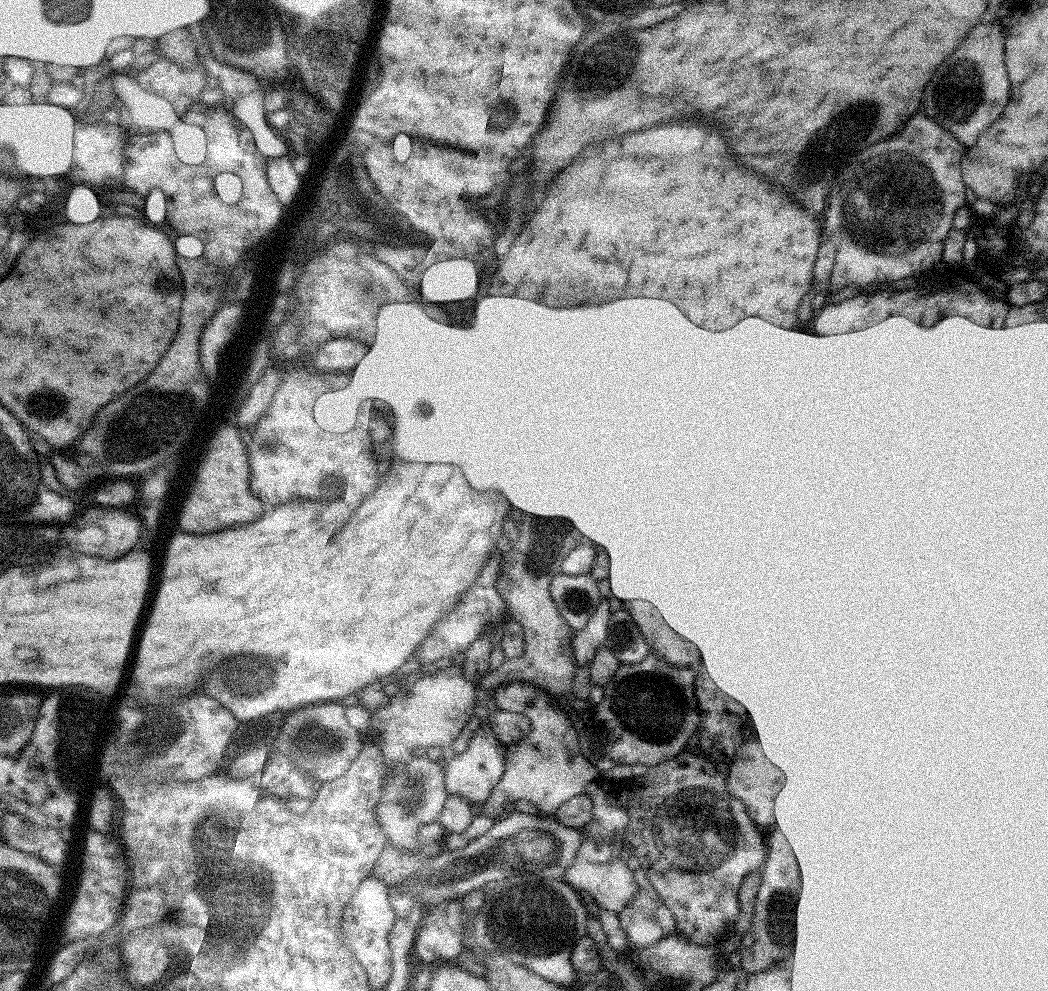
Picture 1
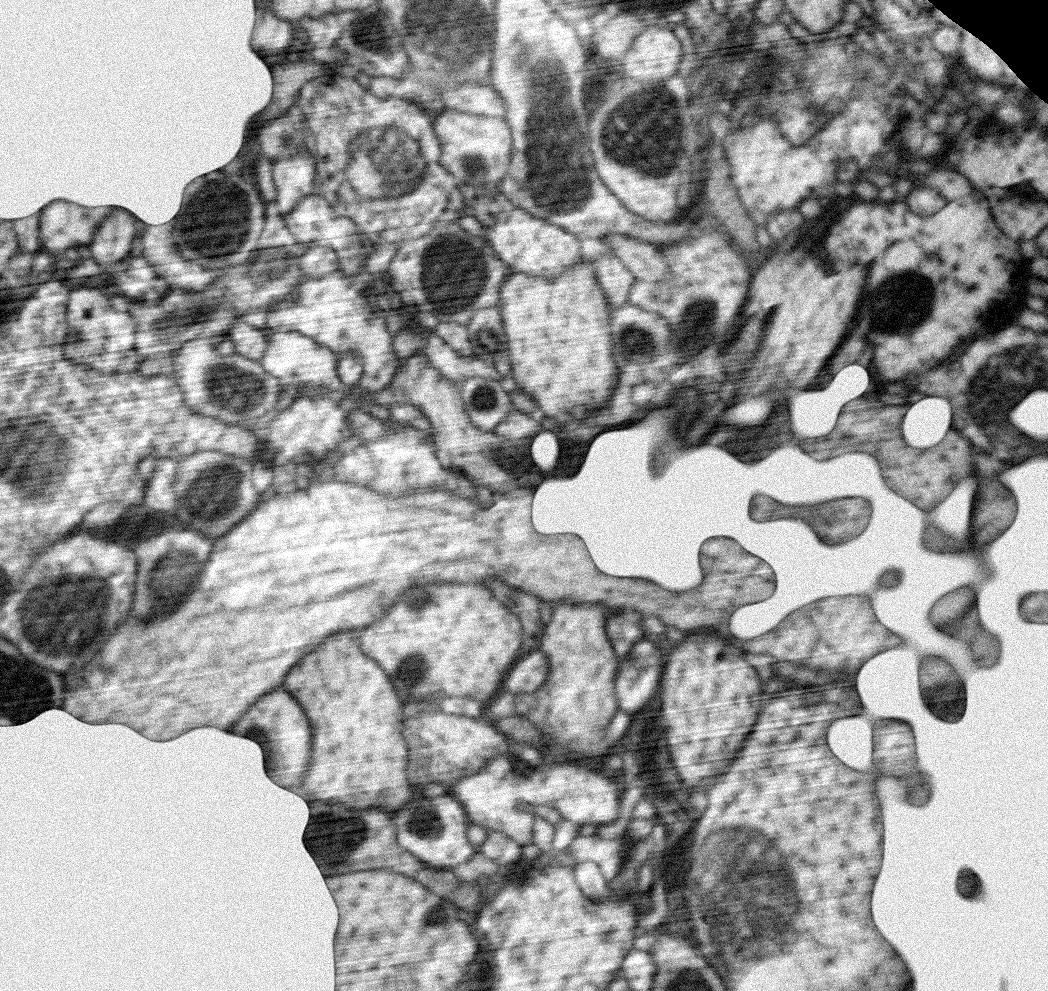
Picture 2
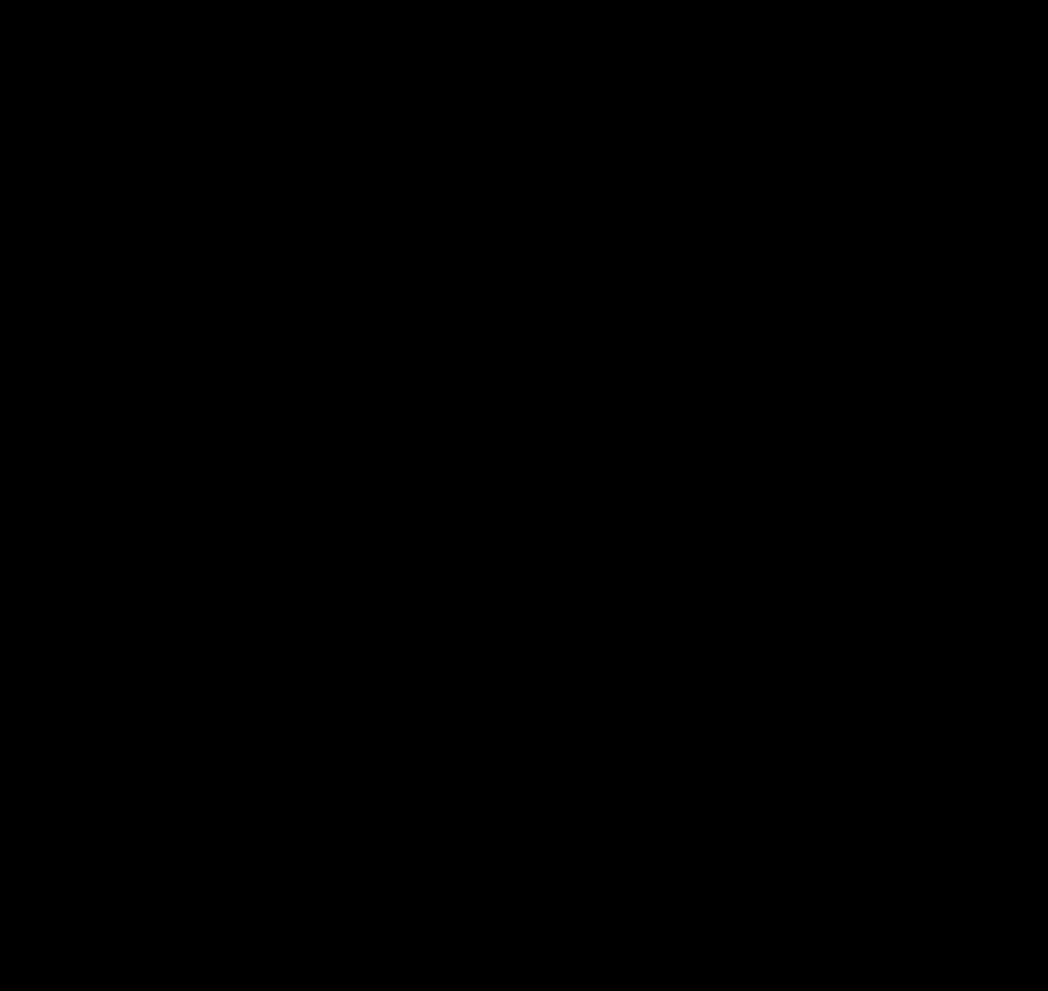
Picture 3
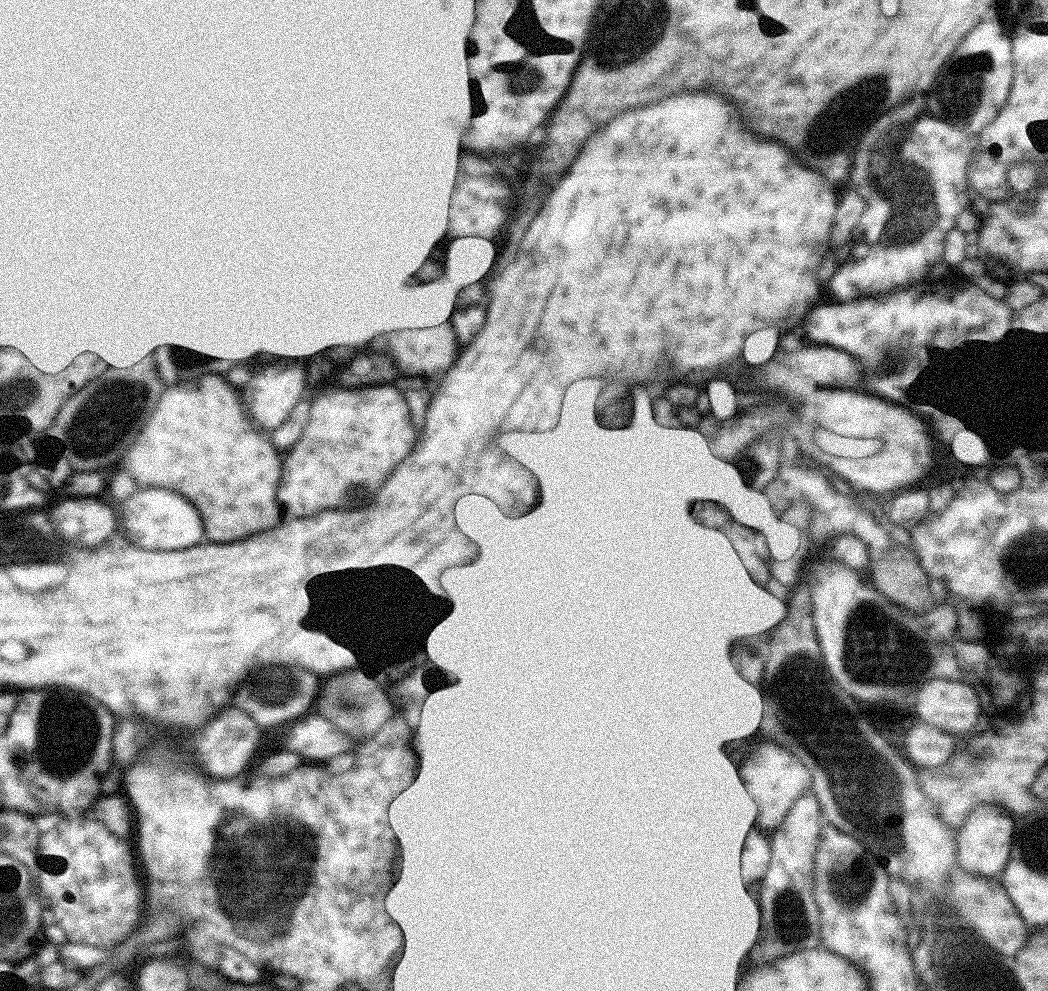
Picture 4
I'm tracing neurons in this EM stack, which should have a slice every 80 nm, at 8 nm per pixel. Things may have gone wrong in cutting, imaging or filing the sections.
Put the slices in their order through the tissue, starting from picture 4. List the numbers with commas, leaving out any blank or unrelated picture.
4, 1, 2

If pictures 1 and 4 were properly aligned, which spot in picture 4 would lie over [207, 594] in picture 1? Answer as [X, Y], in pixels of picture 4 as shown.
[229, 602]

